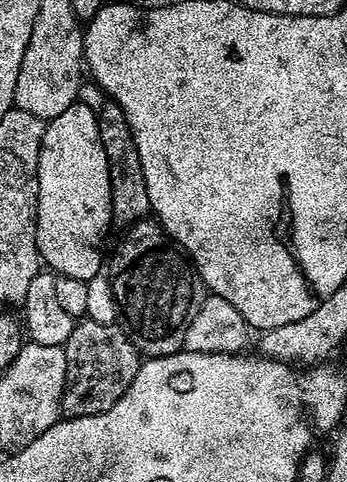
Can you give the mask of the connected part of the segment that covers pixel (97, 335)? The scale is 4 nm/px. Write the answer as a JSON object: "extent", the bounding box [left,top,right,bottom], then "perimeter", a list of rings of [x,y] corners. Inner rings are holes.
{"extent":[62,320,142,419],"perimeter":[[[81,320],[63,350],[68,360],[68,384],[64,386],[62,413],[68,419],[110,411],[132,386],[142,364],[140,350],[119,324]]]}

